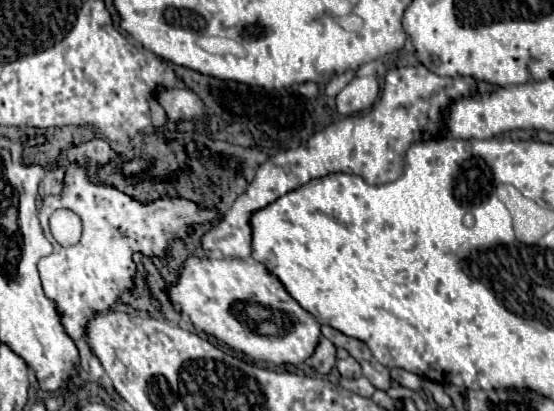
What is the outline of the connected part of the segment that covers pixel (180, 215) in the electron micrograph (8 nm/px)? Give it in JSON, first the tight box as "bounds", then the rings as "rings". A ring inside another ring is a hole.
{"bounds":[39,138,219,340],"rings":[[[93,138],[89,142],[73,144],[67,150],[69,166],[65,168],[63,190],[59,196],[47,196],[43,200],[39,220],[41,226],[53,244],[53,252],[47,258],[39,260],[39,274],[43,292],[57,304],[57,312],[61,314],[63,330],[79,340],[85,334],[87,322],[111,308],[111,304],[125,292],[135,288],[135,272],[137,266],[133,262],[133,254],[141,252],[143,256],[165,258],[171,242],[187,238],[195,226],[203,226],[207,222],[219,220],[217,208],[201,208],[195,202],[185,198],[157,198],[153,202],[139,202],[133,196],[117,190],[115,186],[99,186],[91,182],[91,170],[85,168],[103,168],[111,160],[117,158],[115,150],[107,140]],[[57,208],[73,210],[83,222],[83,236],[79,244],[63,248],[57,240],[53,240],[49,232],[49,216]]]}

